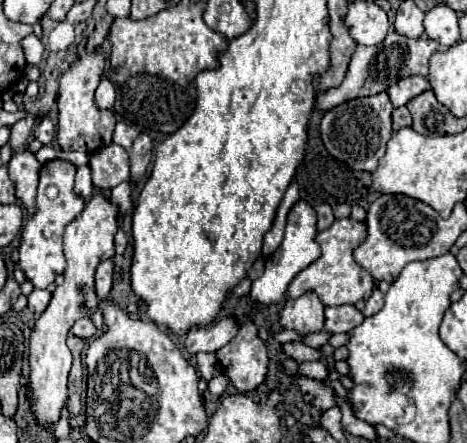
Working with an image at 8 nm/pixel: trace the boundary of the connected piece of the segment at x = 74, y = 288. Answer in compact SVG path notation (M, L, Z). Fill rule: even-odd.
M96 193L84 205L82 213L68 223L64 229L64 255L66 255L66 271L64 281L52 293L52 299L40 319L34 323L30 335L30 389L34 395L32 411L38 425L54 425L60 419L60 411L68 397L68 371L72 365L70 349L66 347L66 335L76 319L92 315L98 305L94 293L94 271L100 261L114 257L114 235L118 231L118 207L104 195Z

